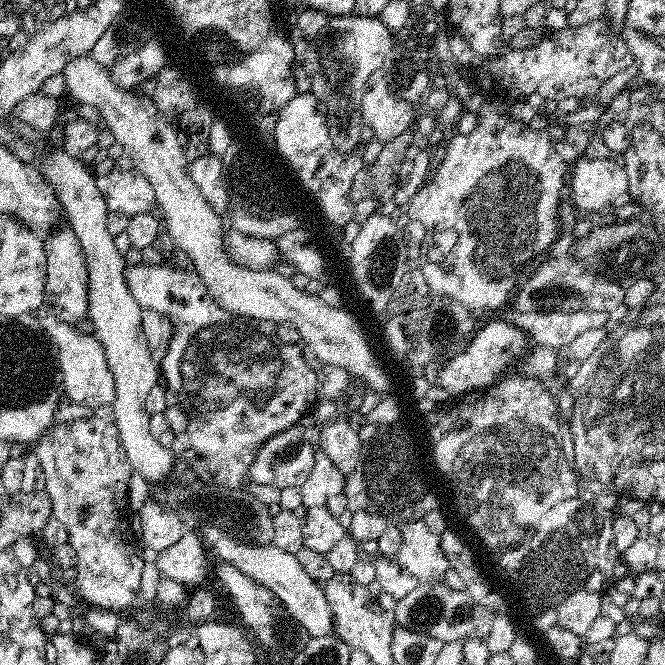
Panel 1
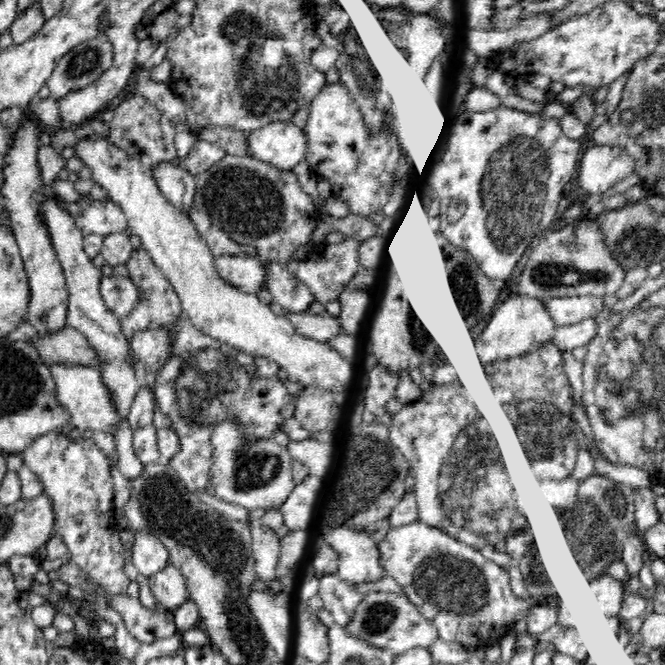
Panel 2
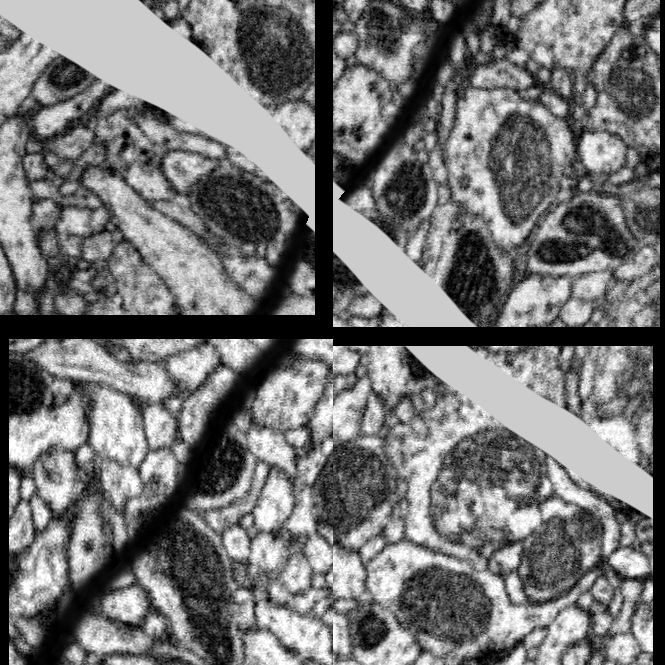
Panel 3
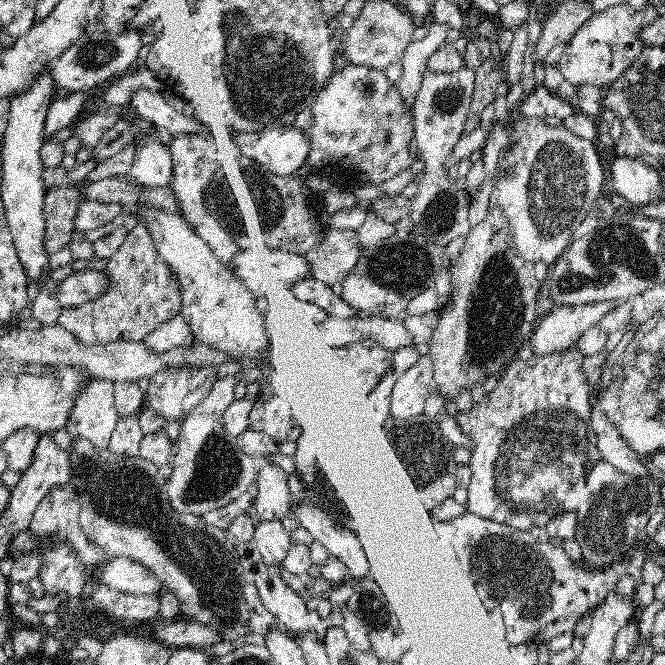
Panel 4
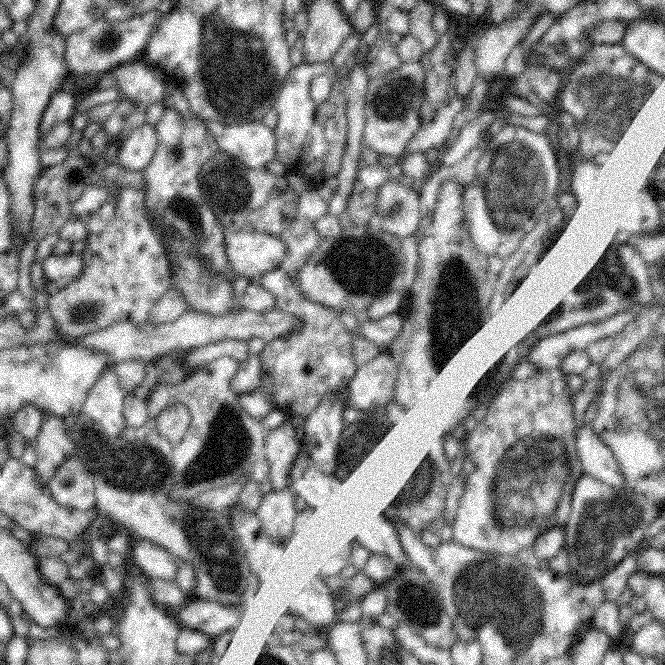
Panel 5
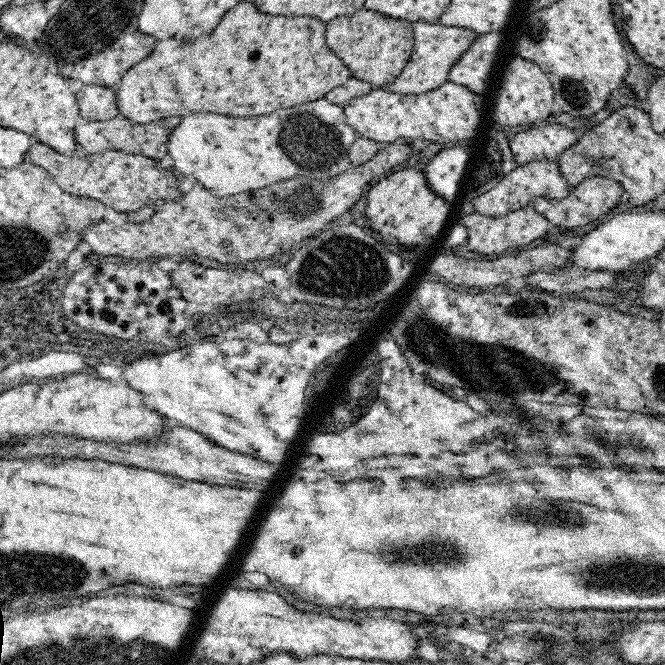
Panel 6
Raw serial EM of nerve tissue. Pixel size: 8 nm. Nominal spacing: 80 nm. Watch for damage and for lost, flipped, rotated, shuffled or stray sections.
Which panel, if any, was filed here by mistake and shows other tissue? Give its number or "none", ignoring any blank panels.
6

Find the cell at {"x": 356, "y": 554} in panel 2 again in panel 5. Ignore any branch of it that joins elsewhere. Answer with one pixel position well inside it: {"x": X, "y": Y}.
{"x": 323, "y": 492}

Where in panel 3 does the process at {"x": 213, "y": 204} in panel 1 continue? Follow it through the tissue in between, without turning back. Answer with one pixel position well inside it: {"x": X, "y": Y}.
{"x": 147, "y": 179}

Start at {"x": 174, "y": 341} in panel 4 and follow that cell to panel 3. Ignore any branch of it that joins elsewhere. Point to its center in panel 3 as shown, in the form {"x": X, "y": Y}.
{"x": 188, "y": 371}

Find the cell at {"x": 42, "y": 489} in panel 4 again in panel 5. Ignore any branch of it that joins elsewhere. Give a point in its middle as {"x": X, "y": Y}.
{"x": 54, "y": 447}

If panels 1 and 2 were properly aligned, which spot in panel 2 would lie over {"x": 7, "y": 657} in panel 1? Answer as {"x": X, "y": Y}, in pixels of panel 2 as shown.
{"x": 4, "y": 664}

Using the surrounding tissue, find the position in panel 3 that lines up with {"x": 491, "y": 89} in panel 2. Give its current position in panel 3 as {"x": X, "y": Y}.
{"x": 484, "y": 63}

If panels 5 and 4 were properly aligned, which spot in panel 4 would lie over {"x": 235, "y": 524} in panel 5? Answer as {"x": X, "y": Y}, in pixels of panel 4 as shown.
{"x": 228, "y": 546}

